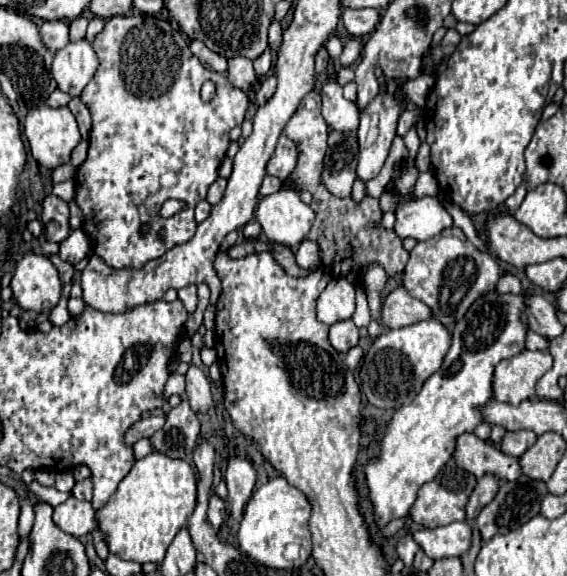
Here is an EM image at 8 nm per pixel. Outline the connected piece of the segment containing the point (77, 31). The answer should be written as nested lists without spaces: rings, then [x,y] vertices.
[[[78,17],[70,23],[70,41],[80,41],[86,37],[86,27],[88,27],[88,19],[86,17]]]

